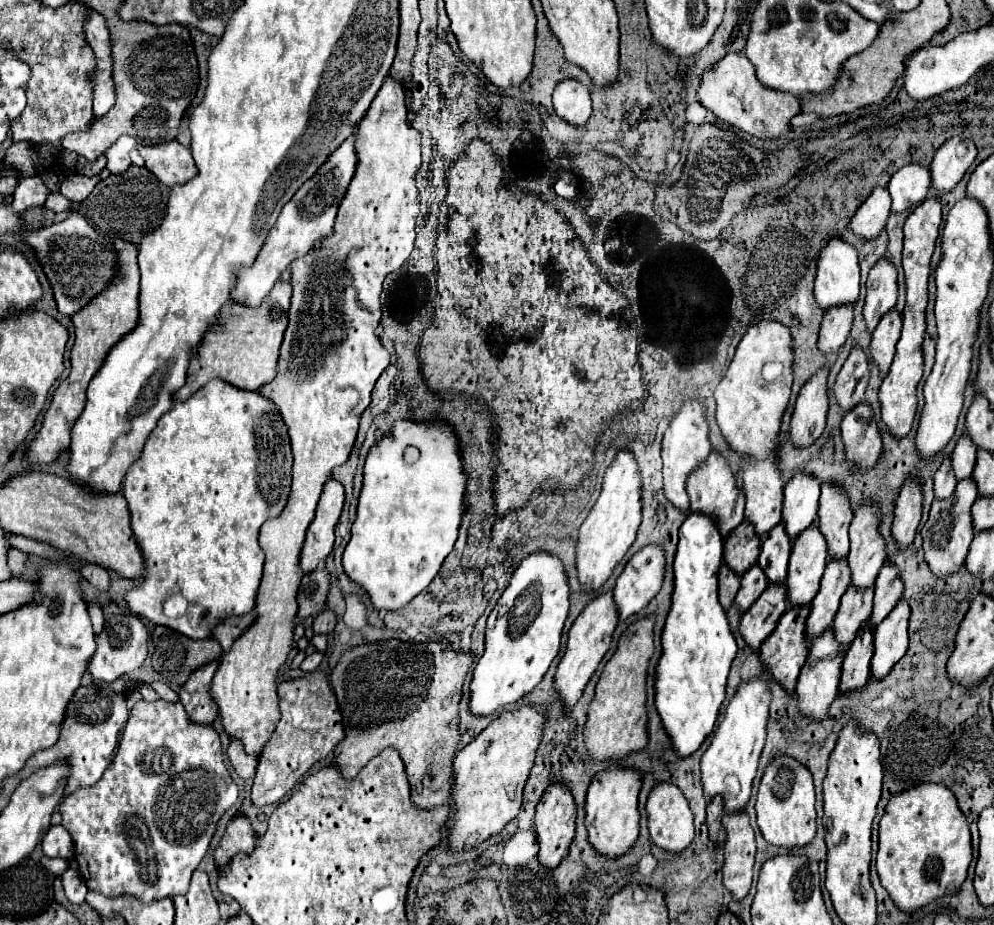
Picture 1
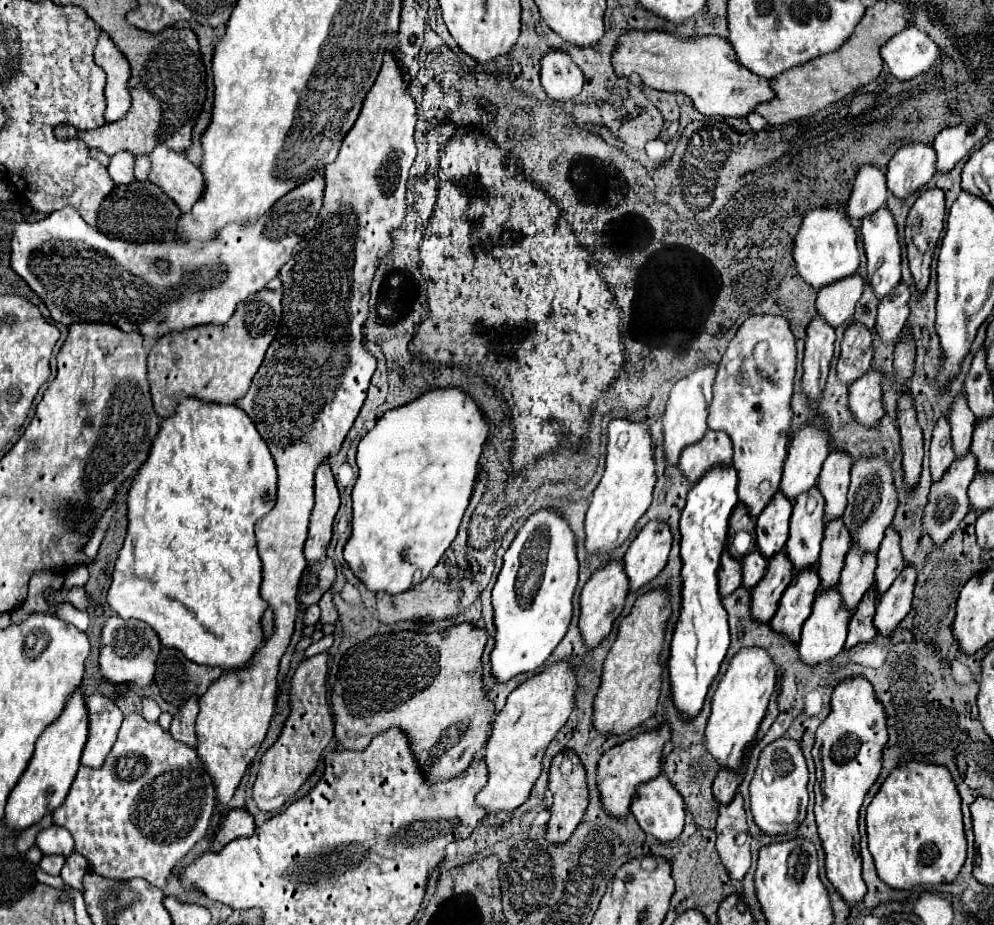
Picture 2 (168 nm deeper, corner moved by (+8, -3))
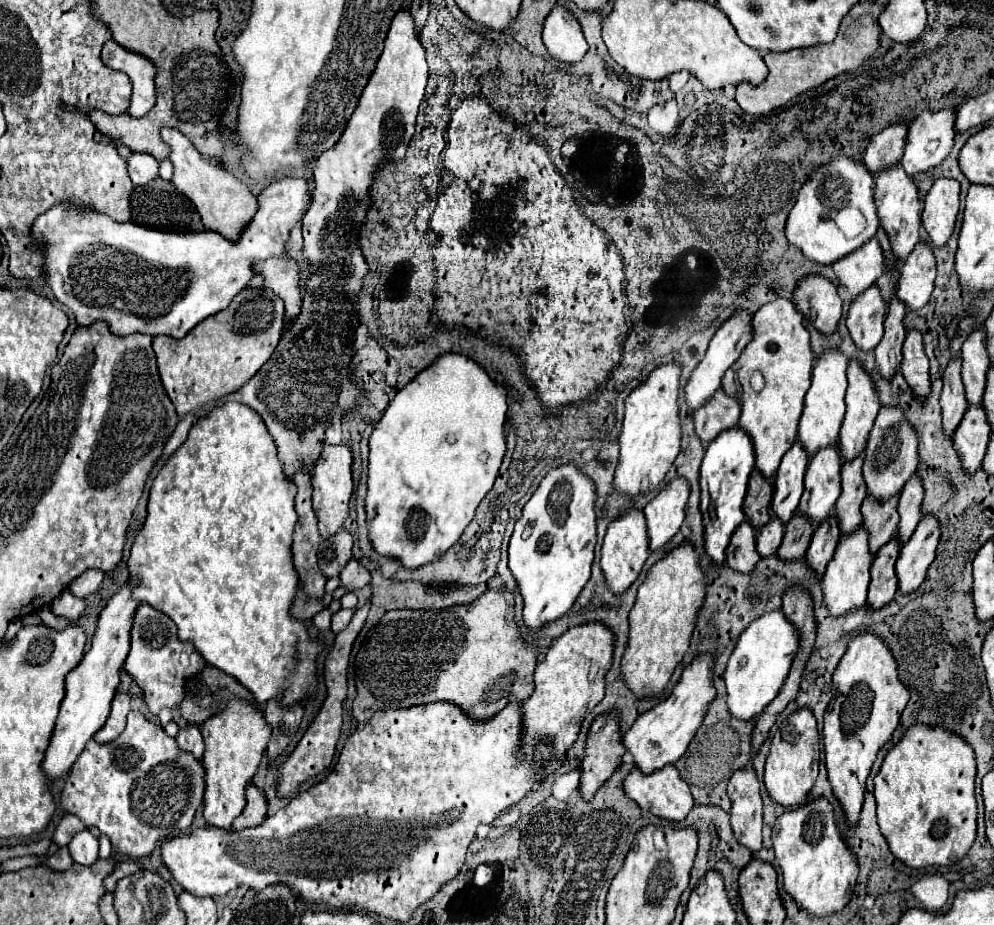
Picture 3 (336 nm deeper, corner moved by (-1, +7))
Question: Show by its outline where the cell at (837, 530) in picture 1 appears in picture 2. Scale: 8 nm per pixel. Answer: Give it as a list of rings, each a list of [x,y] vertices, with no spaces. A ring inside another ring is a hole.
[[[835,450],[823,462],[823,470],[817,480],[817,490],[825,498],[825,512],[823,512],[825,524],[843,516],[843,510],[847,506],[849,472],[851,472],[851,458],[845,452]]]

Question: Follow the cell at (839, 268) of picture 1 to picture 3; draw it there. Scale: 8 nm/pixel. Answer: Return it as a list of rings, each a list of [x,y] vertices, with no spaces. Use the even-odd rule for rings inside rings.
[[[838,154],[830,162],[818,166],[804,182],[794,208],[786,218],[784,232],[788,242],[798,246],[810,260],[818,264],[834,264],[868,242],[876,234],[878,226],[874,176],[866,170],[862,158]]]

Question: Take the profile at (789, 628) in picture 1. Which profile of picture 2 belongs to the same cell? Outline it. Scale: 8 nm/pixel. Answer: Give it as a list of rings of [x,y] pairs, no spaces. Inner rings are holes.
[[[817,566],[795,574],[787,592],[781,596],[781,604],[775,616],[769,622],[773,624],[773,630],[777,634],[785,636],[793,644],[799,640],[801,626],[809,618],[809,612],[813,610],[813,598],[817,596],[817,588],[819,588]]]

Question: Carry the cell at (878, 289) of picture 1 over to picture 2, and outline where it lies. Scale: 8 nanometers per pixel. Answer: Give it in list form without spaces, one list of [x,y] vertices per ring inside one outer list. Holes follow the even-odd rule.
[[[879,208],[869,218],[861,220],[861,234],[865,242],[867,256],[867,282],[871,284],[877,300],[881,302],[901,280],[901,246],[897,240],[897,228],[893,222],[893,214],[887,208]]]

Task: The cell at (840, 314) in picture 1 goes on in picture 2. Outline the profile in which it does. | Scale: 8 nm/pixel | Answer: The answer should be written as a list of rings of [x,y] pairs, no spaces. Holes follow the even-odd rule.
[[[859,274],[849,276],[847,280],[839,280],[837,284],[829,284],[825,288],[819,290],[817,296],[817,314],[833,324],[833,328],[837,328],[839,324],[847,322],[853,316],[855,304],[861,298],[863,292],[863,278]]]

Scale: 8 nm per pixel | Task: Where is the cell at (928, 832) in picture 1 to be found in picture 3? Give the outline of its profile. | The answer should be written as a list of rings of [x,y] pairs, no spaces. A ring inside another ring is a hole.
[[[910,726],[906,734],[886,752],[880,772],[874,778],[874,796],[878,802],[878,824],[888,840],[890,852],[910,868],[948,866],[960,860],[976,838],[976,758],[974,750],[958,734],[950,734],[940,726]]]

